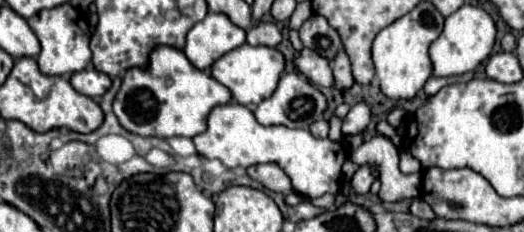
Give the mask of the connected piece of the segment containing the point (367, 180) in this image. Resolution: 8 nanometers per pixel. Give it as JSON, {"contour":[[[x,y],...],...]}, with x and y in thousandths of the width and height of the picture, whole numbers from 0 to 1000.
{"contour":[[[689,716],[677,759],[670,767],[670,828],[674,836],[700,836],[716,776],[716,741],[704,716]]]}

